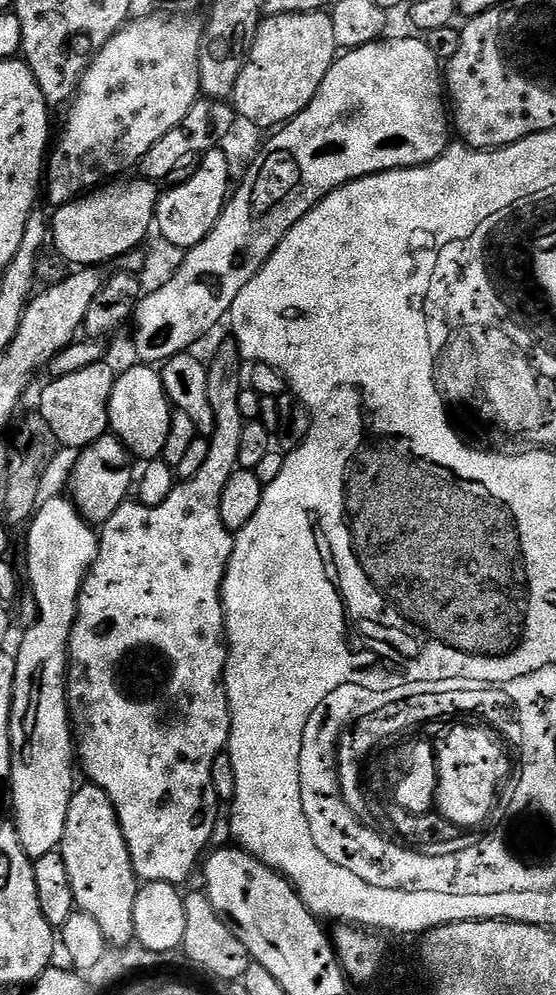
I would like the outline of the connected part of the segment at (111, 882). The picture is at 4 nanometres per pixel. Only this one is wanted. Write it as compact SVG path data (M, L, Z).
M88 782L77 787L72 793L70 810L66 814L66 830L58 849L60 856L66 862L66 870L70 874L70 886L74 890L76 908L90 914L94 922L98 922L106 942L113 949L126 949L135 941L134 930L134 898L138 881L132 865L132 855L126 846L126 838L122 834L122 826L114 806L108 795L97 784Z

